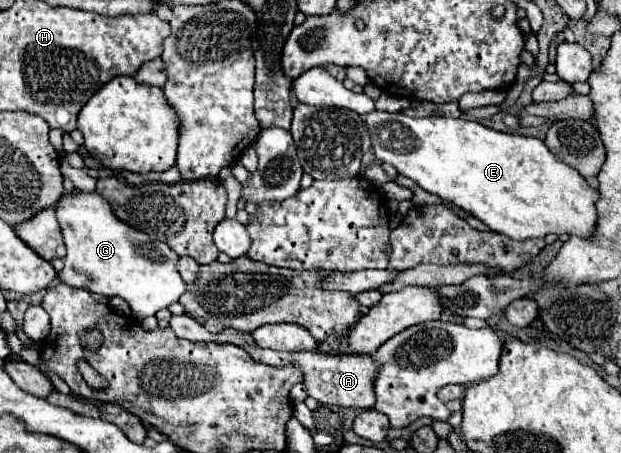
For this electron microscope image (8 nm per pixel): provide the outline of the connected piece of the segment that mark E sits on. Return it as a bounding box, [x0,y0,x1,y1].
[364,112,598,240]

